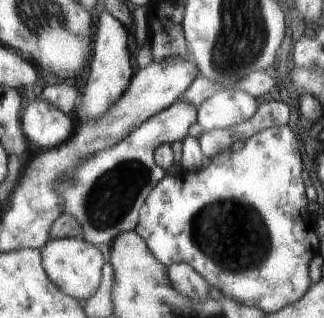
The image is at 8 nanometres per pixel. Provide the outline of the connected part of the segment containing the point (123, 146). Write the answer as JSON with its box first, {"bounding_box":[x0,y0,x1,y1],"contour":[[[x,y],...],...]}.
{"bounding_box":[56,100,197,246],"contour":[[[183,100],[175,102],[147,119],[114,147],[87,159],[69,179],[56,185],[65,212],[79,222],[86,241],[103,246],[113,242],[115,236],[133,231],[138,226],[143,202],[167,175],[154,160],[157,148],[164,143],[181,143],[188,135],[189,126],[196,121],[197,109],[193,105]]]}

